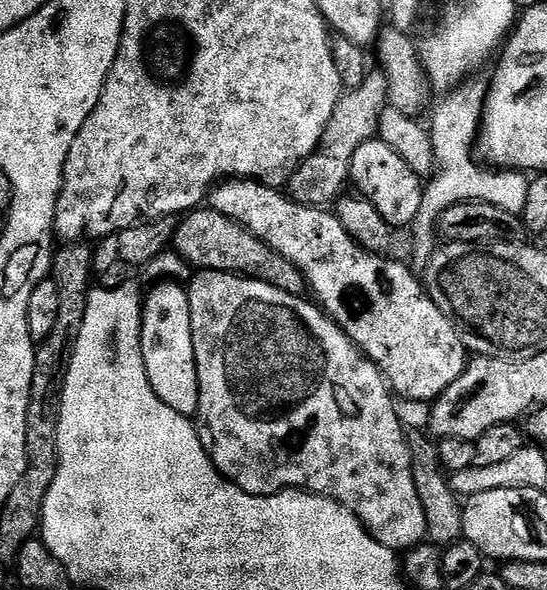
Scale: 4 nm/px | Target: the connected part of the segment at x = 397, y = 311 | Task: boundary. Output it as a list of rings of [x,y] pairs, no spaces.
[[[232,177],[218,182],[208,193],[206,204],[213,212],[244,225],[249,232],[273,247],[273,251],[285,255],[289,263],[303,272],[310,296],[331,320],[339,324],[348,339],[379,367],[396,398],[434,403],[448,387],[457,383],[467,366],[469,349],[465,341],[459,338],[460,330],[455,322],[436,307],[427,294],[424,282],[411,274],[409,266],[390,261],[390,256],[362,249],[349,235],[349,231],[341,227],[334,212],[318,205],[302,205],[282,188],[252,181],[250,177]]]

